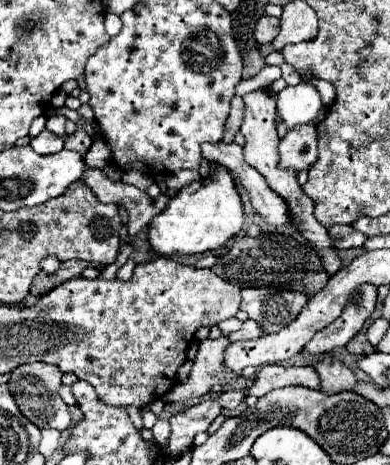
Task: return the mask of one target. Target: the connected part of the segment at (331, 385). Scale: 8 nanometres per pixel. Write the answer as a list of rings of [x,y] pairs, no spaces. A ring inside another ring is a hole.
[[[331,356],[319,358],[313,364],[313,368],[321,376],[321,390],[325,394],[351,390],[351,386],[355,386],[355,382],[357,382],[355,374],[345,364],[341,360],[337,360],[337,358],[331,358]]]

